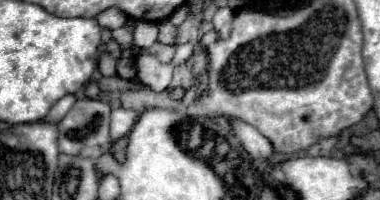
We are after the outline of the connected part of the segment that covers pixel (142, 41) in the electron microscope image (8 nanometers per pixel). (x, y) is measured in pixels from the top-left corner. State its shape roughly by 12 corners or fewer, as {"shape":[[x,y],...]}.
{"shape":[[138,21],[134,45],[150,47],[158,41],[158,27]]}

